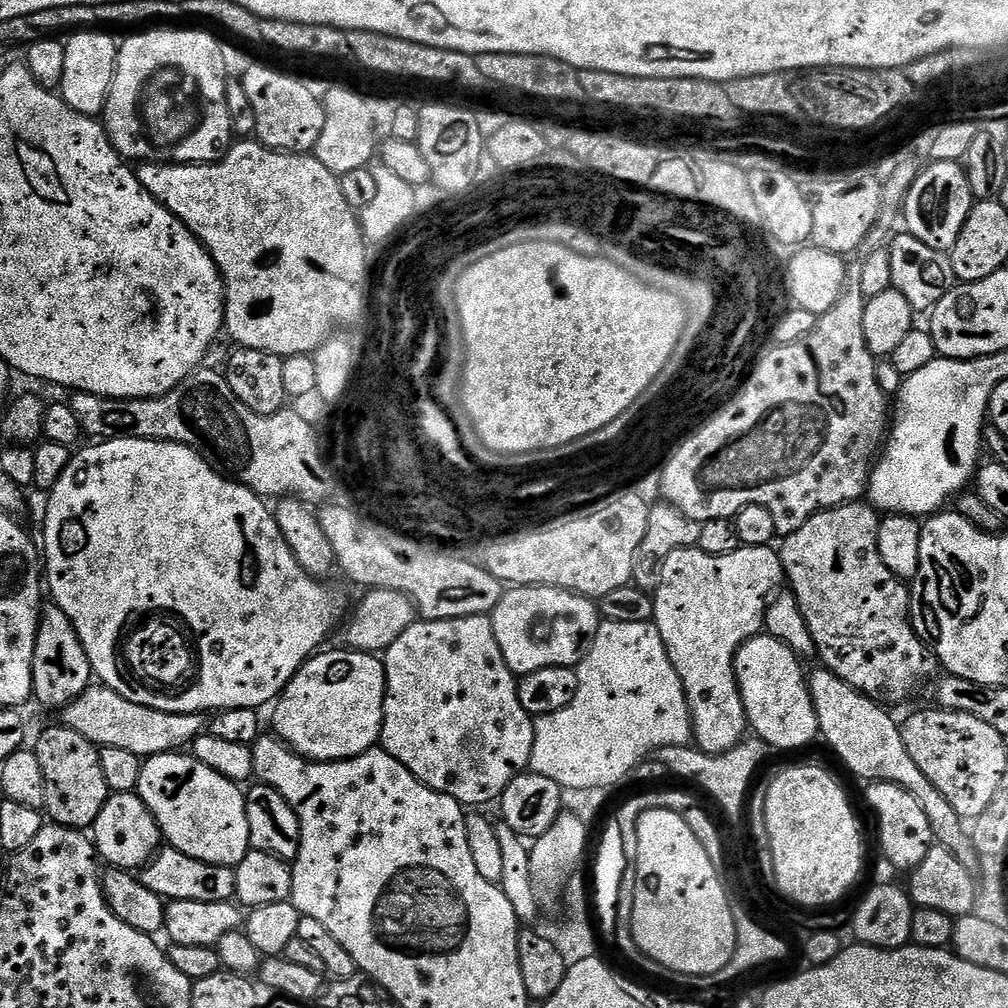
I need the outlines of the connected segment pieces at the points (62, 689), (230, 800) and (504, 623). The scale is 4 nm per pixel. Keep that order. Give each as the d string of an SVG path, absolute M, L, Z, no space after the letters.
M54 602L40 613L40 625L36 631L34 662L32 663L32 694L35 703L48 708L63 710L74 698L81 696L93 683L94 673L86 650L74 630L72 620Z
M179 751L147 757L140 766L136 792L150 810L150 814L154 814L163 839L190 858L198 858L207 864L235 868L252 848L250 822L246 822L245 789L230 778L222 778L218 770L202 766L202 762L198 762L198 758L194 755Z
M530 584L509 587L498 606L492 609L490 619L506 666L510 666L517 677L522 677L534 670L546 670L546 666L570 668L579 664L602 617L595 599L568 592L565 588Z

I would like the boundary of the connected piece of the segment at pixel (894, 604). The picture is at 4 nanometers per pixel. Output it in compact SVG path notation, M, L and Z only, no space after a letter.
M867 502L839 504L837 508L814 514L802 530L783 537L781 544L784 545L779 545L778 551L787 587L802 610L802 618L806 618L806 626L810 626L816 643L815 655L820 655L819 663L862 695L891 706L906 703L938 672L938 661L935 652L920 641L920 635L914 630L910 592L905 581L890 574L886 562L882 562L882 554L878 554L880 522L877 509Z

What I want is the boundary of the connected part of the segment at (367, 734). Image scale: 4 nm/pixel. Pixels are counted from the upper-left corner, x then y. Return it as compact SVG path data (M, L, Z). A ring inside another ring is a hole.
M324 651L302 665L280 693L271 709L271 731L307 760L353 760L380 743L386 698L384 661L370 652Z

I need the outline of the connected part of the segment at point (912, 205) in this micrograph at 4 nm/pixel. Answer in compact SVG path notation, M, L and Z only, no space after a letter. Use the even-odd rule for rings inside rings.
M957 161L932 162L928 166L919 169L910 194L904 199L902 224L904 220L903 227L918 238L918 242L926 242L926 246L934 246L939 252L951 253L974 203L968 173L965 165Z

